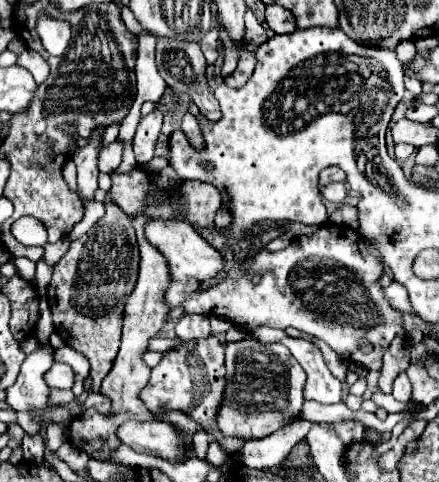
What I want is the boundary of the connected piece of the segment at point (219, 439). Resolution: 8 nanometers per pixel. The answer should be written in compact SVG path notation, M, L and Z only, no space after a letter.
M209 336L205 340L191 340L185 342L181 348L165 352L163 360L151 368L151 376L147 386L141 392L141 400L147 406L149 412L153 412L155 420L165 420L165 412L169 410L181 410L187 416L191 416L207 434L215 436L213 440L229 454L237 454L237 450L245 444L245 438L235 436L223 436L219 432L219 426L215 424L215 416L219 410L219 404L223 402L223 388L227 384L225 376L225 348L223 344Z

